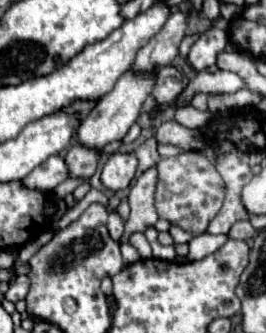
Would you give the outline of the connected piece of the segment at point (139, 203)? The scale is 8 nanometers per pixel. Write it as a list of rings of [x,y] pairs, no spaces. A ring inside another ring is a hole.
[[[152,165],[132,185],[132,189],[128,193],[130,217],[126,221],[126,231],[124,231],[122,241],[128,241],[128,237],[134,231],[144,231],[146,227],[154,225],[158,221],[158,213],[154,207],[156,183],[158,183],[158,169],[156,169],[156,165]]]

